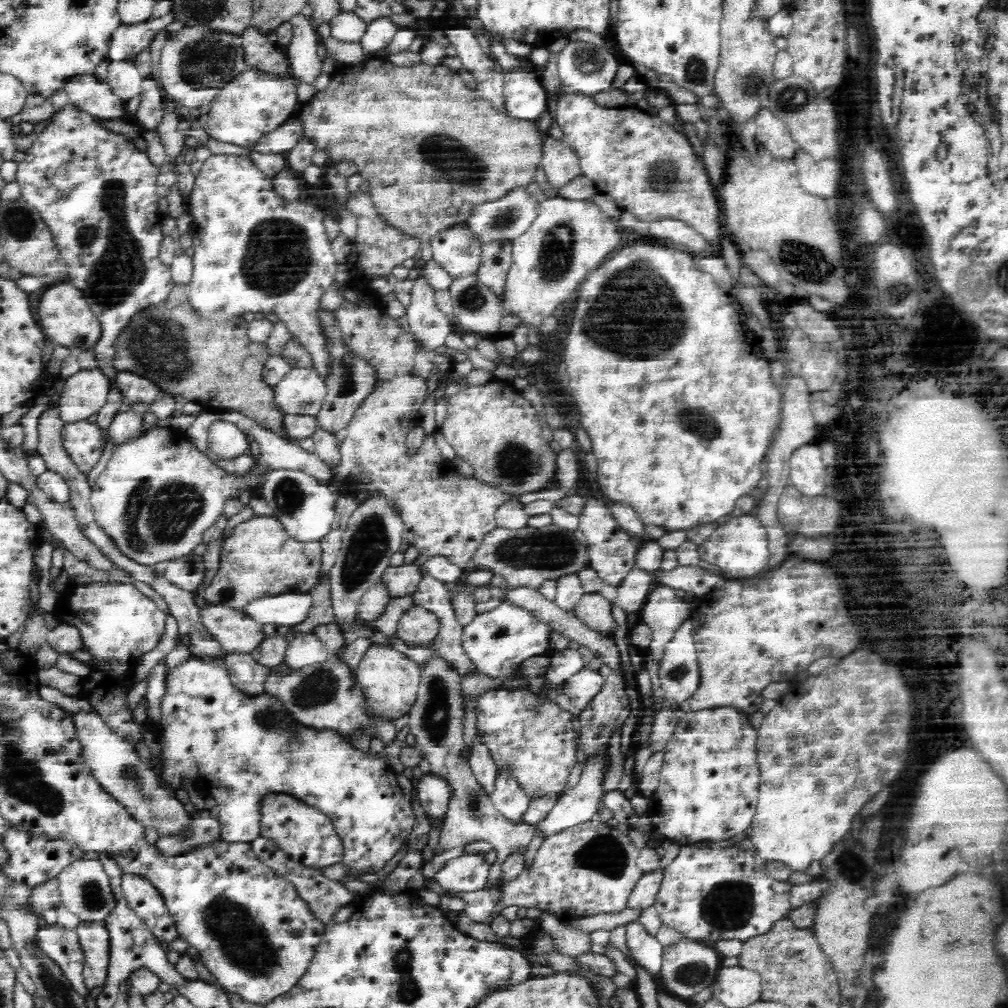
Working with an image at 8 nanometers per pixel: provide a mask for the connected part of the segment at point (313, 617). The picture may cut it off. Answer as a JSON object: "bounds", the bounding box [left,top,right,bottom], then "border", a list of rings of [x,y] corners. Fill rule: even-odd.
{"bounds":[289,576,335,634],"border":[[[328,576],[324,580],[319,580],[309,593],[312,595],[312,608],[306,620],[289,628],[292,630],[292,634],[314,633],[314,628],[318,628],[322,624],[328,625],[335,622]]]}

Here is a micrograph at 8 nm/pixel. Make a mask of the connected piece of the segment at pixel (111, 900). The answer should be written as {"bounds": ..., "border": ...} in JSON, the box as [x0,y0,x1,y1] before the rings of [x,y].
{"bounds":[57,857,116,922],"border":[[[85,857],[73,860],[57,877],[61,901],[68,912],[72,912],[84,922],[100,922],[106,920],[116,908],[114,895],[107,872],[100,859],[86,859]]]}

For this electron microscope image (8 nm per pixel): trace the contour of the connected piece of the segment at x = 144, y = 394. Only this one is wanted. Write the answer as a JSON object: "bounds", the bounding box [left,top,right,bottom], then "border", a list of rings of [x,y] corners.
{"bounds":[115,372,161,406],"border":[[[131,372],[117,373],[115,386],[120,392],[122,401],[124,400],[128,406],[152,404],[160,397],[161,392],[153,382]]]}

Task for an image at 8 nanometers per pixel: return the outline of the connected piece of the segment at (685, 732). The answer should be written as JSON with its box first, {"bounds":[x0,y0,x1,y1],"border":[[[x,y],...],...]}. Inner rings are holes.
{"bounds":[647,706,760,846],"border":[[[730,706],[688,712],[680,718],[672,739],[667,743],[659,786],[650,797],[647,816],[652,818],[652,830],[680,846],[728,840],[744,832],[756,814],[760,770],[756,765],[758,734],[748,715]]]}

